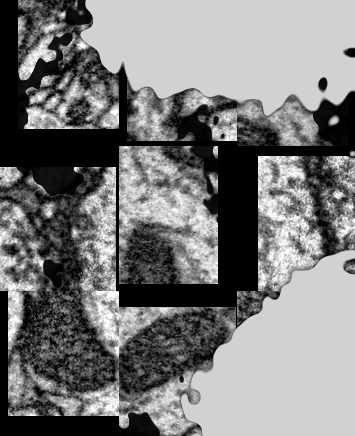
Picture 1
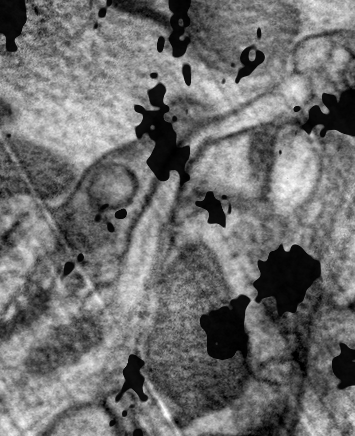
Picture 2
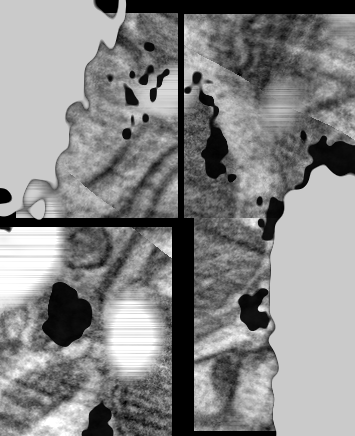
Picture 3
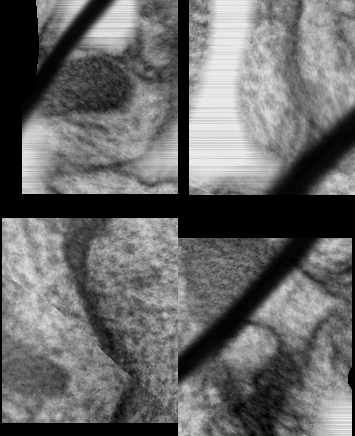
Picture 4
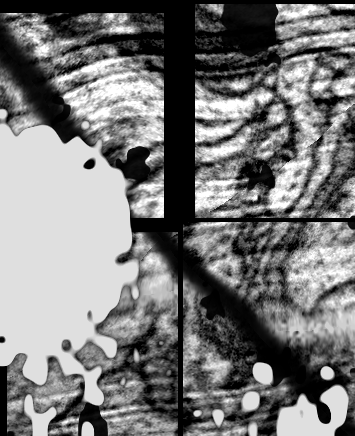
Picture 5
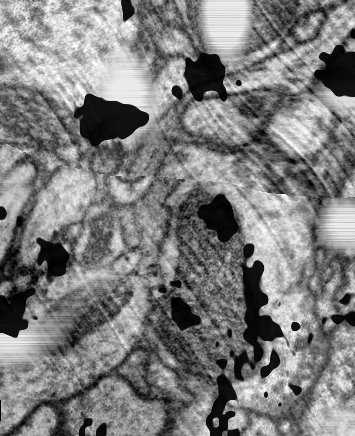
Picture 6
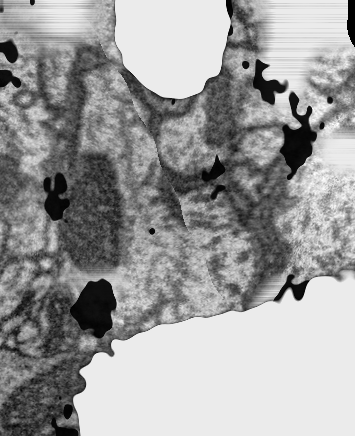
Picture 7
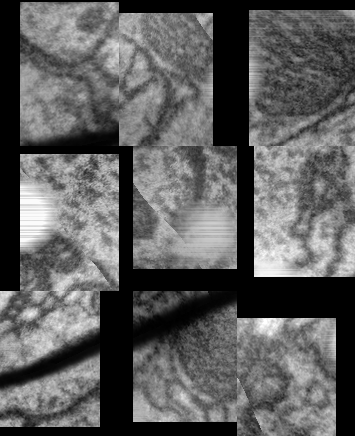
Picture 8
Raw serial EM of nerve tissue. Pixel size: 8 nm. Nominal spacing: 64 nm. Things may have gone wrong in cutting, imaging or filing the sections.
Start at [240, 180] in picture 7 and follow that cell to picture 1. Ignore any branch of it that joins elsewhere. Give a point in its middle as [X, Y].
[50, 208]

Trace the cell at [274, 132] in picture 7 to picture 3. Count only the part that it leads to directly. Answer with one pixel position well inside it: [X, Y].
[259, 396]

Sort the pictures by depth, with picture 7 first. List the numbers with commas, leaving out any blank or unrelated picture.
7, 4, 1, 8, 6, 3, 2, 5

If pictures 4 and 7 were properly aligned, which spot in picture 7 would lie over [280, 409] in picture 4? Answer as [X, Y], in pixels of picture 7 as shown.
[281, 202]

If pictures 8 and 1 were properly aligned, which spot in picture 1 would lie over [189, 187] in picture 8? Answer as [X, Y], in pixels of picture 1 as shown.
[315, 241]

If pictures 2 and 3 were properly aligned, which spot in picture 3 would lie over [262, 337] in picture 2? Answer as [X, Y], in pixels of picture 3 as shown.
[252, 173]

